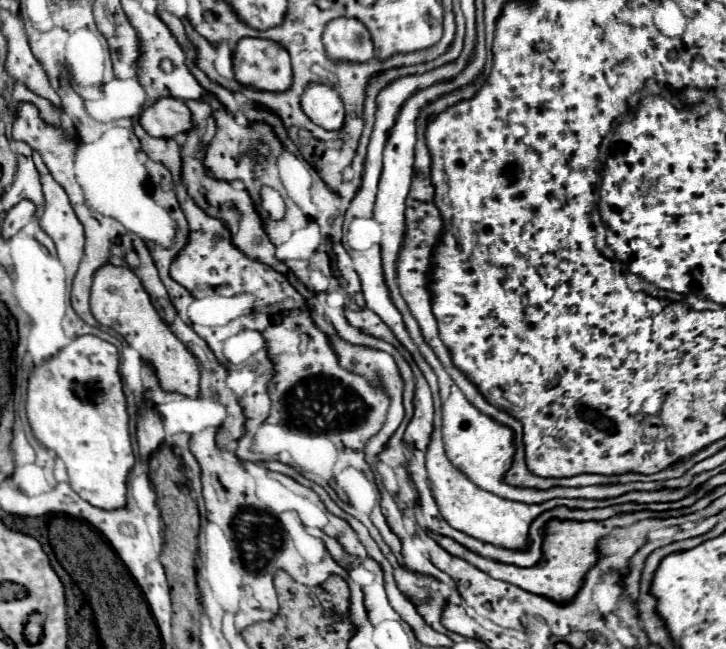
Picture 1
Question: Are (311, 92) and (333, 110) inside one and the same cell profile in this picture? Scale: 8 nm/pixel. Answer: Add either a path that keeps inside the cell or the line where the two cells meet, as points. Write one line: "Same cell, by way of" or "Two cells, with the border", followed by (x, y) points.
Same cell, by way of (325, 98)

